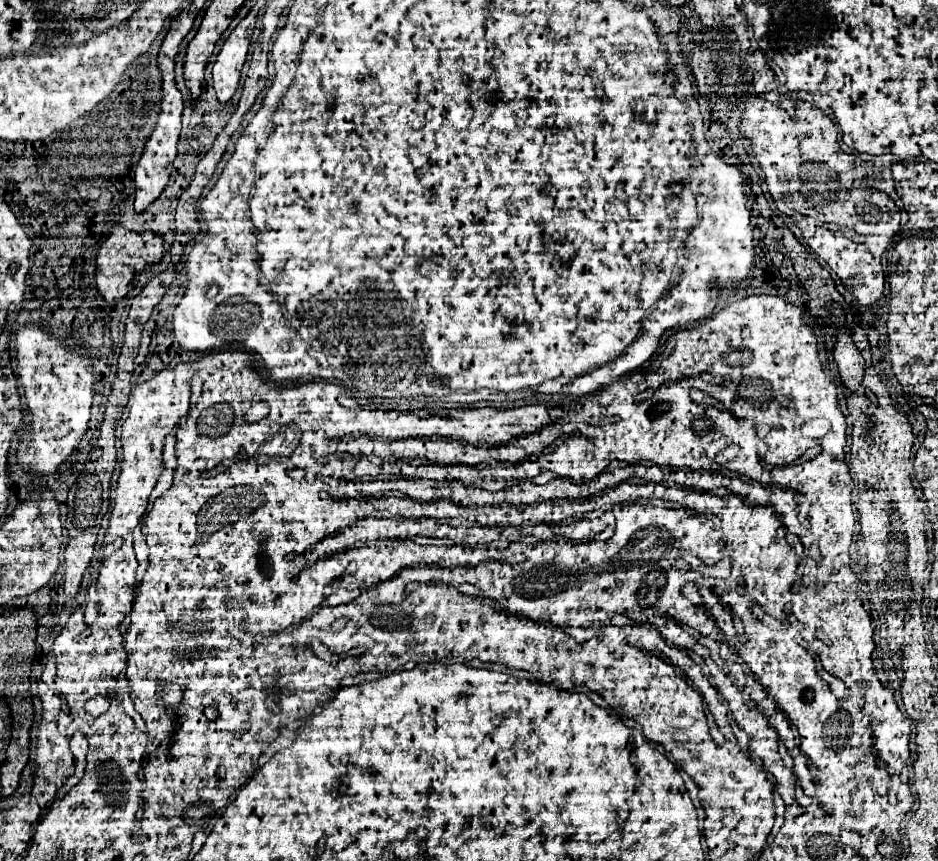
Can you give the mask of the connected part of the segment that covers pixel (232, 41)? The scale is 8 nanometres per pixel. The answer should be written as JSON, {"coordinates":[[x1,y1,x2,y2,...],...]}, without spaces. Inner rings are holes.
{"coordinates":[[249,13,231,31,231,35,227,37,217,55,217,61,213,65,213,85,217,91,217,99,221,103,227,103,237,91,239,75,249,51,253,29,255,29,255,13]]}

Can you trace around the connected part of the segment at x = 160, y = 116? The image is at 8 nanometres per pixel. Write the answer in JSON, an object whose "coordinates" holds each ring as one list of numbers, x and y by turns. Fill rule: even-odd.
{"coordinates":[[157,59,157,67,161,71,161,103,159,103,159,113,157,113,157,123,155,129,151,133,151,137,145,141,145,149,143,155,137,163,137,169,134,170,134,185,137,189,137,197,135,197,135,211,143,211,149,203,153,203,163,187,169,181,171,169,173,169,173,159,177,155,177,141,179,141,179,133,181,133,181,113,183,113,183,99,179,89,175,87,175,75,173,75,173,67,175,67,175,59]]}

